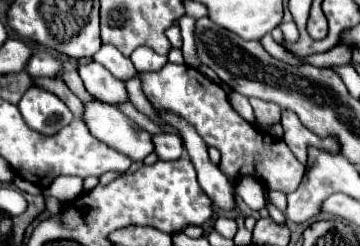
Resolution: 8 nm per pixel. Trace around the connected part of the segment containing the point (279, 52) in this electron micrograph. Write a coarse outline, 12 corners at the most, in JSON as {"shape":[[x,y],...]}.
{"shape":[[270,33],[260,39],[263,47],[274,58],[290,65],[302,65]]}

